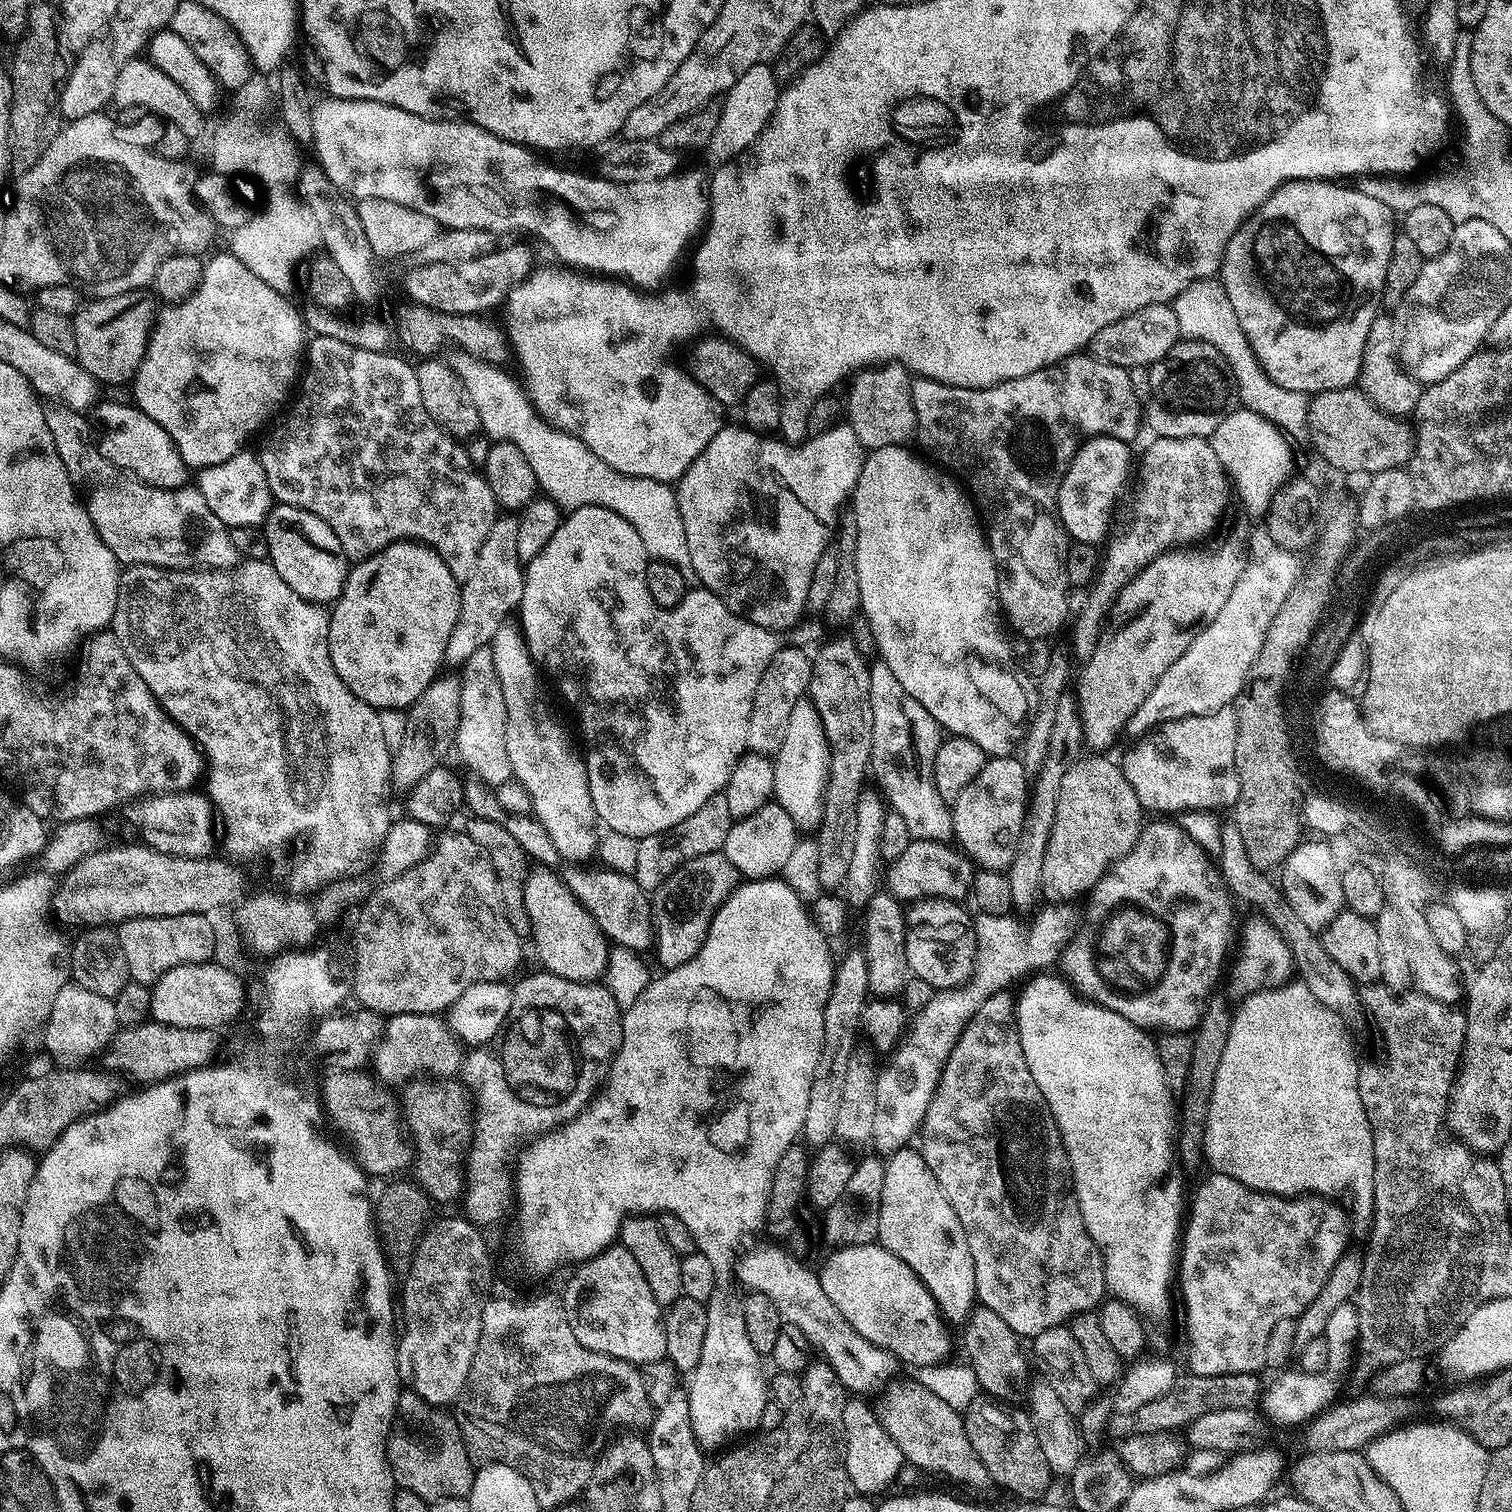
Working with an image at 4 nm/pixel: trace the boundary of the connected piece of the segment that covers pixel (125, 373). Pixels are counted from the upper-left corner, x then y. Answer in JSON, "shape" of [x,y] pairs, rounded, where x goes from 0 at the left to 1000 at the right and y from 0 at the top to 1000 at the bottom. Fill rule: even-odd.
{"shape":[[[91,192],[77,196],[61,197],[47,210],[50,227],[50,237],[67,255],[84,255],[95,239],[95,232],[98,231],[98,225],[104,208],[104,196],[98,194],[97,192]]]}

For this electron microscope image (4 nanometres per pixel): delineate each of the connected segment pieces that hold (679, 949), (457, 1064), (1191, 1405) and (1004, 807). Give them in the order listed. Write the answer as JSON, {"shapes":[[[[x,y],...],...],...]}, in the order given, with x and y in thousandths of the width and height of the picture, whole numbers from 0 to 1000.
{"shapes":[[[[478,563],[464,565],[455,569],[440,583],[433,588],[431,593],[433,606],[433,630],[437,634],[437,641],[448,640],[462,631],[467,623],[472,604],[480,597],[481,592],[490,584],[489,575],[480,567]]],[[[263,671],[256,673],[251,690],[245,702],[245,706],[249,706],[247,712],[251,717],[269,718],[278,712],[299,713],[305,708],[308,696],[306,691],[299,685],[298,680],[290,671],[282,671]]],[[[829,907],[824,909],[811,909],[810,910],[789,910],[781,909],[776,918],[771,919],[769,925],[763,925],[759,930],[755,930],[751,934],[738,934],[732,940],[731,944],[738,949],[755,950],[755,948],[766,948],[767,947],[777,948],[778,944],[785,945],[790,938],[795,938],[800,933],[821,933],[827,932],[828,928],[835,923],[834,911]]],[[[671,499],[657,500],[651,502],[649,509],[634,525],[634,528],[629,530],[630,535],[630,552],[632,558],[634,559],[638,566],[643,569],[644,572],[649,575],[654,574],[658,577],[666,577],[668,570],[671,570],[671,562],[673,562],[673,554],[676,552],[677,539],[680,535],[680,525],[681,523],[681,511],[678,507],[677,502]]]]}

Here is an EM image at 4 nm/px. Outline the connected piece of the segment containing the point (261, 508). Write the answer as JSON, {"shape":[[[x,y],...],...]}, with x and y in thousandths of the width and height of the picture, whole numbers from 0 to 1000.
{"shape":[[[159,298],[157,300],[155,300],[155,303],[149,303],[149,306],[144,308],[133,310],[131,312],[132,315],[131,322],[134,329],[136,329],[136,335],[139,335],[139,337],[142,337],[142,340],[144,340],[146,345],[151,349],[169,349],[174,347],[175,343],[181,335],[179,319],[176,319],[176,311],[173,311],[171,301],[169,298],[164,298]]]}

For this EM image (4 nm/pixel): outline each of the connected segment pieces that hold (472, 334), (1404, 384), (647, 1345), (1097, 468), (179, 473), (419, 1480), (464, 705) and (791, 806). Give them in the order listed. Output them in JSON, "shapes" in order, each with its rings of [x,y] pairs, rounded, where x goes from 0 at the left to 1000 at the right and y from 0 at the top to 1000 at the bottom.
{"shapes":[[[[267,200],[267,202],[262,206],[262,214],[265,218],[265,222],[267,226],[274,233],[276,233],[276,236],[283,237],[285,236],[291,228],[295,225],[298,225],[305,233],[310,233],[312,235],[315,235],[317,238],[321,238],[324,241],[329,242],[333,241],[333,238],[337,235],[337,229],[335,226],[335,222],[333,219],[331,220],[325,214],[324,212],[320,212],[319,208],[317,208],[302,208],[301,206],[288,206],[286,204],[282,204],[274,200]]],[[[917,208],[910,209],[906,216],[906,221],[903,224],[903,231],[901,234],[898,256],[899,259],[904,261],[909,269],[911,269],[917,274],[931,276],[936,273],[938,269],[940,255],[939,252],[930,246],[929,241],[926,240],[925,237],[925,214],[921,210],[920,212]]],[[[405,824],[391,831],[380,839],[372,854],[373,866],[380,885],[396,896],[405,897],[421,903],[440,899],[440,880],[438,864],[433,858],[417,827]]],[[[722,288],[715,294],[705,313],[701,315],[698,338],[711,359],[728,361],[733,356],[735,338],[738,336],[738,330],[743,325],[743,319],[749,310],[749,299],[746,296],[748,296],[739,290]]],[[[64,267],[62,271],[62,283],[65,286],[65,296],[67,303],[72,304],[80,312],[85,313],[103,323],[120,323],[125,319],[124,308],[120,306],[120,300],[118,300],[112,287],[110,287],[110,284],[107,284],[107,282],[102,279],[102,276],[87,267],[69,267]]],[[[265,920],[257,949],[257,966],[263,982],[274,985],[276,991],[284,993],[292,991],[309,991],[312,987],[315,975],[307,956],[305,942],[302,942],[301,938],[296,934],[298,933],[279,925],[276,921]]],[[[325,428],[317,429],[308,435],[304,445],[304,474],[302,481],[300,497],[312,510],[312,513],[318,519],[327,522],[331,519],[339,515],[337,499],[335,499],[335,462],[332,462],[332,451],[329,451],[329,443],[327,443],[327,433]]],[[[530,462],[528,464],[525,464],[525,470],[522,470],[522,476],[520,478],[520,485],[517,485],[517,493],[515,493],[511,506],[512,507],[511,525],[513,531],[516,532],[517,536],[520,536],[520,538],[522,538],[522,541],[526,544],[526,547],[530,551],[539,551],[544,544],[545,523],[549,512],[549,493],[546,489],[546,485],[544,483],[544,475],[536,463]]]]}

